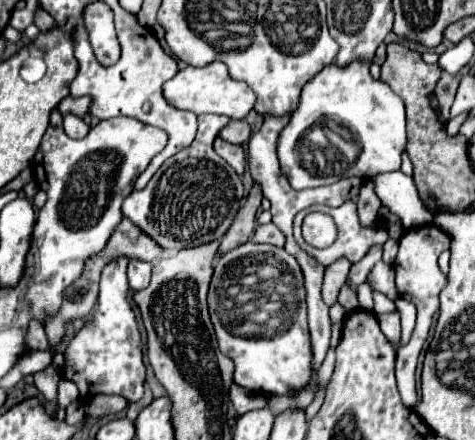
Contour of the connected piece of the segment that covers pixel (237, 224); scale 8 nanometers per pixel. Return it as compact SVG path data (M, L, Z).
M254 182L250 194L246 196L246 200L242 204L242 210L238 210L230 230L224 234L218 254L224 254L224 252L228 252L228 250L232 250L236 246L242 246L250 238L250 234L254 232L256 210L260 206L260 200L262 200L262 190L258 190L258 182Z

